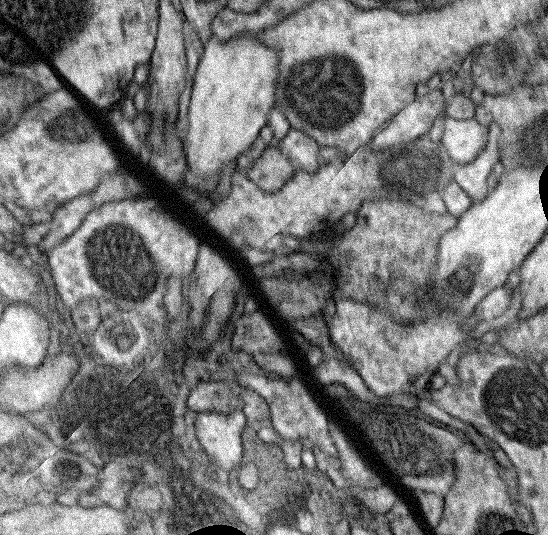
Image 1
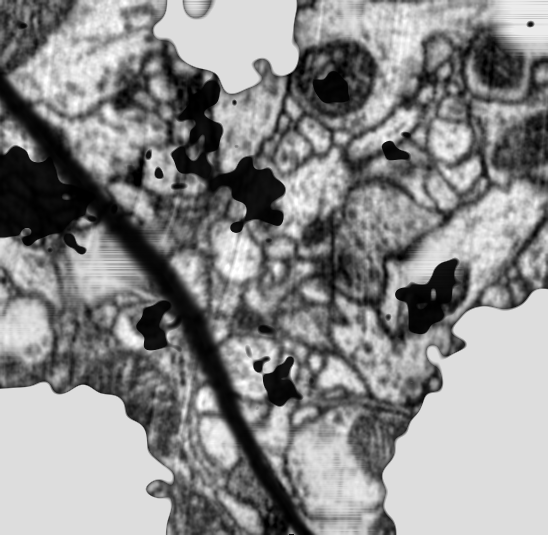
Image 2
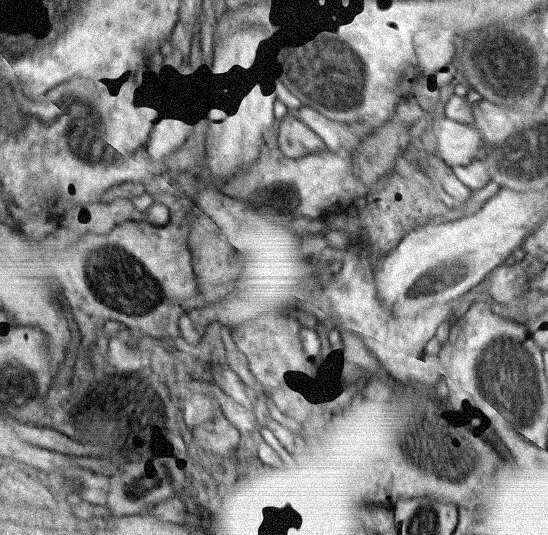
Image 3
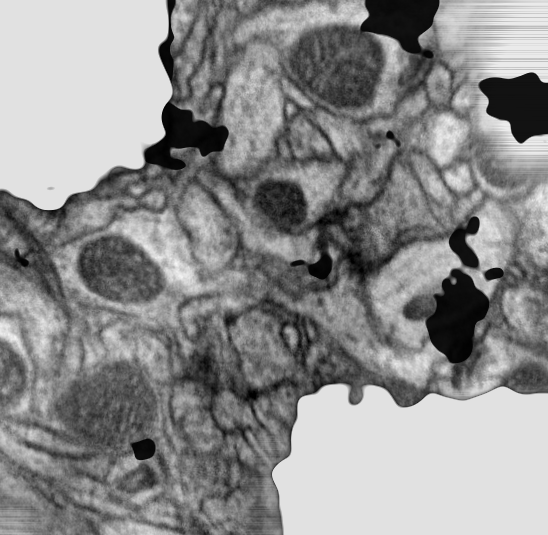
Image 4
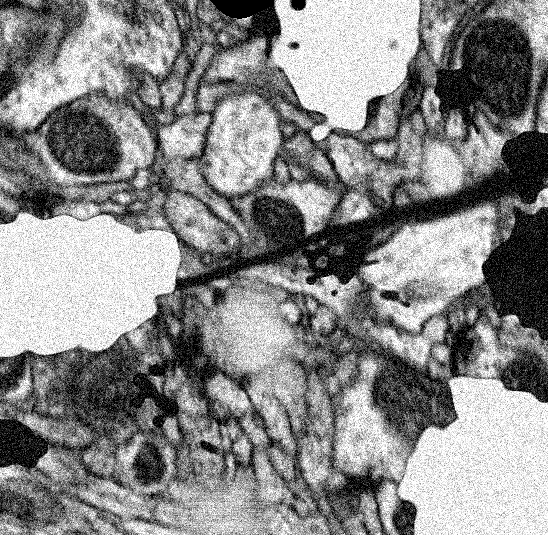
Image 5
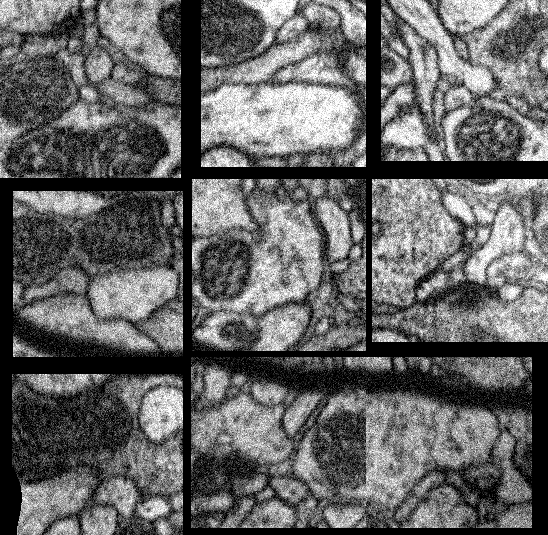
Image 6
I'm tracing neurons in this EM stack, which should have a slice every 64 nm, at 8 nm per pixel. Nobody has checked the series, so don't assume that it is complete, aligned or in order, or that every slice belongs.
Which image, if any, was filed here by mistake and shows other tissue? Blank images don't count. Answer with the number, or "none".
6

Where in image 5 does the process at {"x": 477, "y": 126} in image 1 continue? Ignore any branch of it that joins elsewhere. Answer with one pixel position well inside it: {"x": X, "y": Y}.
{"x": 443, "y": 171}

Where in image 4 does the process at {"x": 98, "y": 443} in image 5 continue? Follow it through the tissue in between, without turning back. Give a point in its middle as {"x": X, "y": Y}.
{"x": 97, "y": 467}

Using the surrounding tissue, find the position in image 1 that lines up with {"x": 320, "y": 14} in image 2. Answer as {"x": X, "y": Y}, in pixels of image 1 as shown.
{"x": 308, "y": 24}

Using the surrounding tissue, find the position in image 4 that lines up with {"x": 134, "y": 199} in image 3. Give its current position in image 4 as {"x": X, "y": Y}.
{"x": 132, "y": 188}

